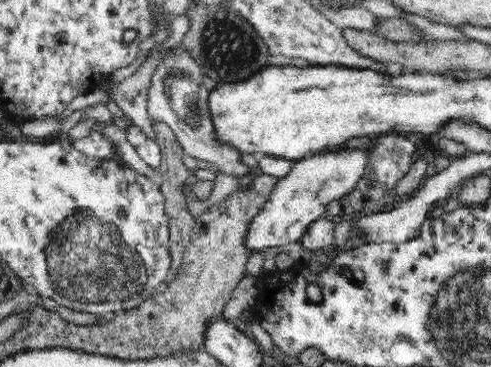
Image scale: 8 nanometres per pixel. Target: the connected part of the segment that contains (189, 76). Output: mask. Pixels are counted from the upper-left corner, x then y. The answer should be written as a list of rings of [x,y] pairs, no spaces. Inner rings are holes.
[[[174,50],[153,73],[153,84],[146,102],[148,114],[164,120],[170,126],[185,154],[210,162],[211,168],[235,178],[237,182],[243,182],[245,178],[251,178],[251,166],[243,162],[245,152],[218,136],[209,106],[210,92],[202,85],[202,75],[203,71],[195,59],[189,57],[189,53]],[[169,72],[173,72],[170,76],[177,83],[171,85],[172,82],[165,82],[172,81]]]

